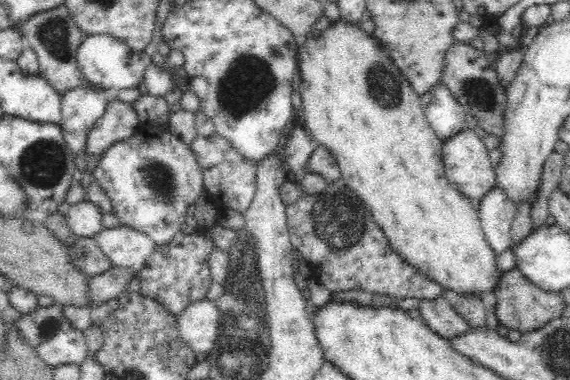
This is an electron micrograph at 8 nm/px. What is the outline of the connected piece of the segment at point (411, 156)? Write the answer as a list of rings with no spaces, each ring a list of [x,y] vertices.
[[[341,16],[337,20],[331,21],[327,28],[320,31],[319,34],[310,32],[308,36],[300,39],[297,43],[295,59],[297,60],[297,68],[301,77],[298,91],[302,99],[301,112],[304,114],[304,129],[320,147],[324,147],[326,151],[333,153],[345,186],[354,195],[359,196],[359,199],[366,204],[368,210],[372,210],[370,213],[374,222],[384,230],[384,234],[386,234],[395,252],[398,255],[402,255],[406,262],[410,263],[418,271],[423,272],[426,277],[438,281],[441,288],[450,288],[460,293],[476,293],[478,296],[481,290],[488,289],[488,291],[492,291],[503,272],[497,271],[496,267],[494,267],[496,254],[492,253],[482,233],[478,209],[467,196],[464,196],[457,188],[450,185],[450,182],[446,179],[444,164],[442,163],[443,141],[438,139],[434,131],[430,129],[430,125],[428,125],[424,117],[424,110],[419,102],[419,94],[414,92],[408,79],[402,74],[402,71],[396,66],[396,63],[390,58],[384,47],[382,47],[382,43],[373,34],[365,33],[356,23],[352,23]]]

